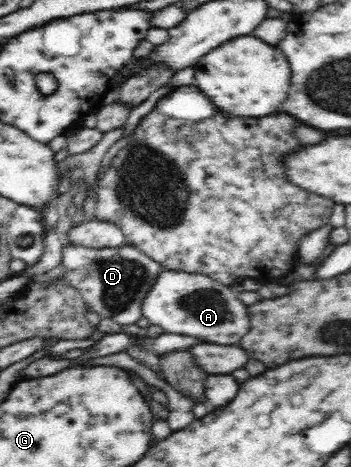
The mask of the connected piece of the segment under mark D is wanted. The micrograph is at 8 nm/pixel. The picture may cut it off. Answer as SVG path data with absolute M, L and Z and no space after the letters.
M129 244L115 248L89 248L69 245L62 249L61 267L65 270L61 276L81 294L84 303L101 318L113 318L117 324L135 324L144 317L142 302L145 295L152 289L156 278L163 272L161 264L147 256L144 252Z

